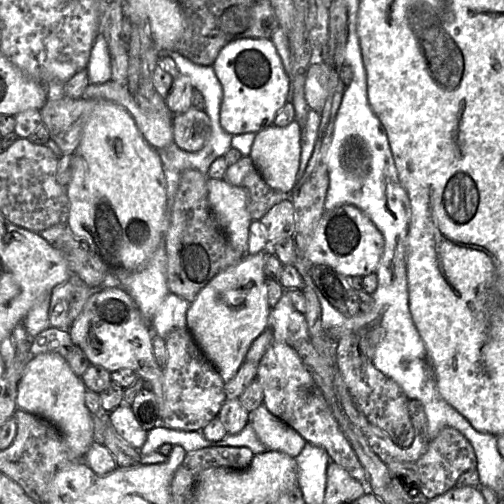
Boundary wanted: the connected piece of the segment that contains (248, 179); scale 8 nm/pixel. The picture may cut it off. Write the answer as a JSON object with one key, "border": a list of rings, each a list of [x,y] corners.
{"border":[[[250,156],[228,166],[224,179],[246,190],[247,210],[252,220],[260,220],[271,207],[290,198],[290,193],[273,189],[265,182]]]}

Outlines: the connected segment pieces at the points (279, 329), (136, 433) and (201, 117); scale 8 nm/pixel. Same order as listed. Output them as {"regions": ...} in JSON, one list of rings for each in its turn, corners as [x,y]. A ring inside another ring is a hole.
{"regions":[[[[285,289],[271,310],[270,326],[273,341],[286,343],[292,348],[297,342],[310,339],[305,316],[295,309]]],[[[119,405],[108,413],[108,420],[130,446],[141,449],[146,442],[147,431],[137,421],[131,406]]],[[[190,107],[186,112],[173,116],[173,139],[183,150],[197,152],[209,140],[210,118],[205,110]]]]}

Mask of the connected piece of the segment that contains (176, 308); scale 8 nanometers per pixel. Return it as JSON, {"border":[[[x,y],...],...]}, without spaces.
{"border":[[[170,292],[150,322],[153,334],[165,340],[172,330],[187,327],[186,313],[189,306],[187,300]]]}

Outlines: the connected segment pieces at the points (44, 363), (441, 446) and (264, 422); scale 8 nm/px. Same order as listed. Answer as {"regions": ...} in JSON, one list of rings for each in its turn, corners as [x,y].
{"regions":[[[[42,353],[31,357],[18,385],[17,407],[55,425],[73,455],[73,460],[83,460],[95,441],[93,416],[85,405],[86,390],[82,379],[57,353]]],[[[445,427],[431,439],[426,452],[415,463],[419,472],[419,488],[430,500],[455,487],[464,472],[476,469],[477,458],[473,446],[460,431]]],[[[263,403],[249,412],[249,423],[267,450],[283,452],[295,458],[307,443],[296,430],[274,416]]]]}

